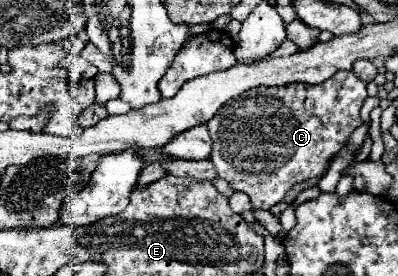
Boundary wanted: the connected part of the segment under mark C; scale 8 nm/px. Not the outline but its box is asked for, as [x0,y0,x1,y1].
[208,71,366,209]

